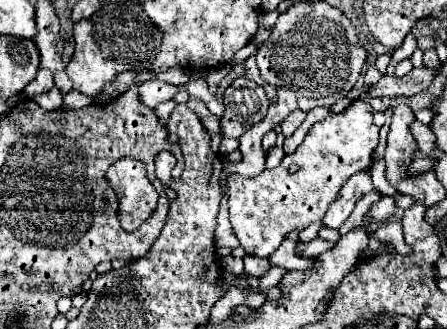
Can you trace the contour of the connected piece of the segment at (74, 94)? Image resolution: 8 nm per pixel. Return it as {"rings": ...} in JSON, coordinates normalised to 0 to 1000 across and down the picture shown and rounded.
{"rings":[[[161,271],[148,292],[143,292],[139,331],[143,334],[177,331],[204,319],[206,310],[208,310],[206,295],[190,292],[179,280]]]}

